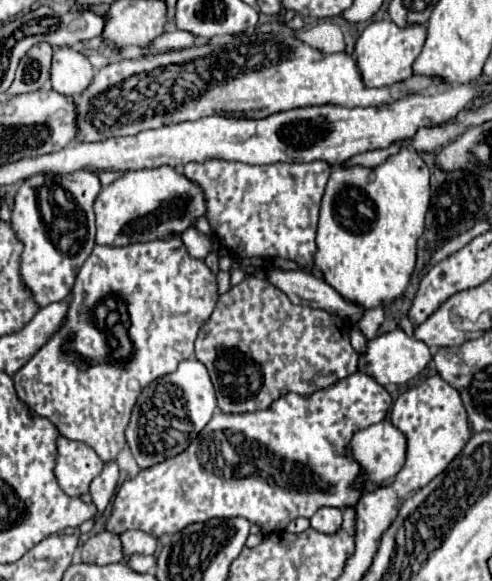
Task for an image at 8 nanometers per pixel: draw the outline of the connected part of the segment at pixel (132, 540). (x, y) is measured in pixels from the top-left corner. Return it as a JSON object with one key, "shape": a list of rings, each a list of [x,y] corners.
{"shape":[[[128,530],[120,534],[122,542],[122,552],[124,552],[124,562],[130,560],[132,554],[154,554],[158,540],[152,538],[150,534],[144,534],[142,530]]]}

